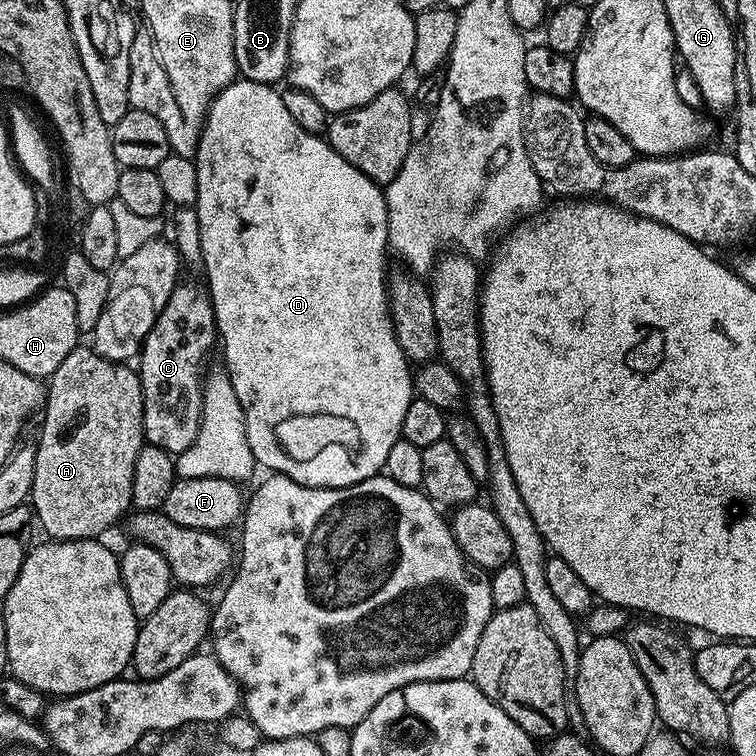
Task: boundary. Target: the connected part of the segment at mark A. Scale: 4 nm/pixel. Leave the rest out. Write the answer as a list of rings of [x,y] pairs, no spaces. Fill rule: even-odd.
[[[77,346],[73,352],[66,354],[66,362],[58,366],[46,384],[46,405],[43,407],[44,425],[40,428],[40,444],[35,445],[36,461],[34,462],[34,478],[30,493],[30,504],[36,507],[36,516],[40,524],[49,532],[49,537],[61,540],[82,540],[96,538],[108,524],[112,523],[124,510],[132,504],[132,483],[134,482],[134,458],[138,458],[138,450],[145,444],[144,439],[144,399],[140,377],[135,367],[124,362],[109,360],[107,355],[101,354],[95,347],[84,348]]]

